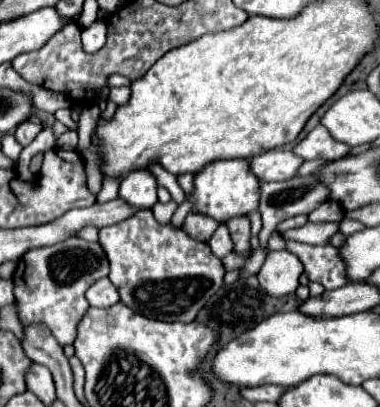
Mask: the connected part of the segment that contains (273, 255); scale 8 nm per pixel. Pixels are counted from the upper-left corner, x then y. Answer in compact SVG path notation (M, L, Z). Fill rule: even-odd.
M287 250L281 252L269 252L265 258L265 264L261 266L257 280L261 288L273 296L273 298L283 298L287 294L293 294L299 286L299 276L303 268L297 256L293 256Z

